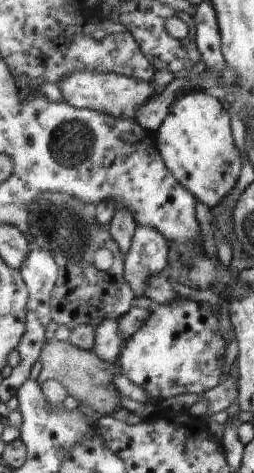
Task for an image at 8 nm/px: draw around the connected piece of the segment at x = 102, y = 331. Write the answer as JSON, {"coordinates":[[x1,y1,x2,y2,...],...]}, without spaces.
{"coordinates":[[117,319,103,320,95,327,95,345,93,351,103,361,116,365,123,343,122,338,118,334]]}

